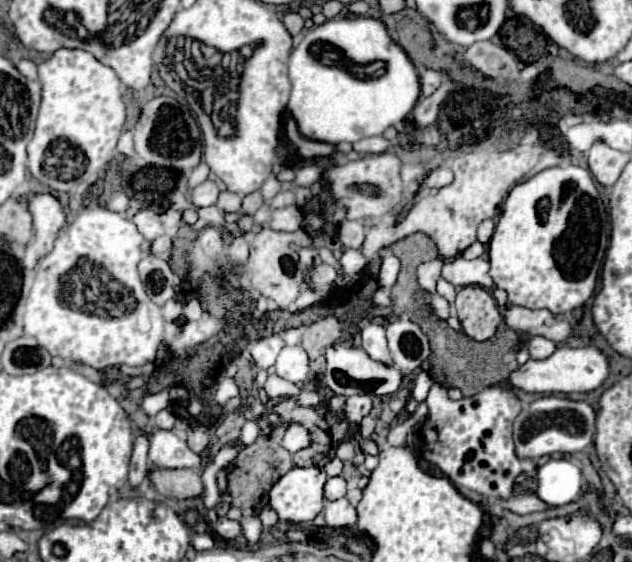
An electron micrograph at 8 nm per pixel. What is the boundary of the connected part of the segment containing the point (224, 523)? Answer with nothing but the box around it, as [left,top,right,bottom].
[212,517,242,541]

